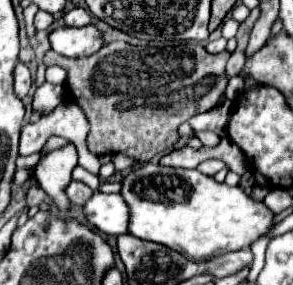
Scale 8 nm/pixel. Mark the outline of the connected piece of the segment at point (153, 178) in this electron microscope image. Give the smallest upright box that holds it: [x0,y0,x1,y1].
[122,163,274,261]

